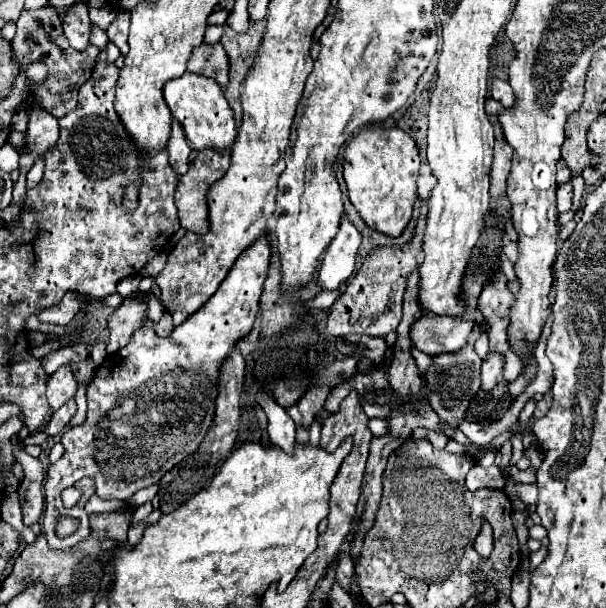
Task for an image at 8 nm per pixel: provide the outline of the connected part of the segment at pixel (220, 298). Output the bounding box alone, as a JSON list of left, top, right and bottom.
[43,235,271,549]

